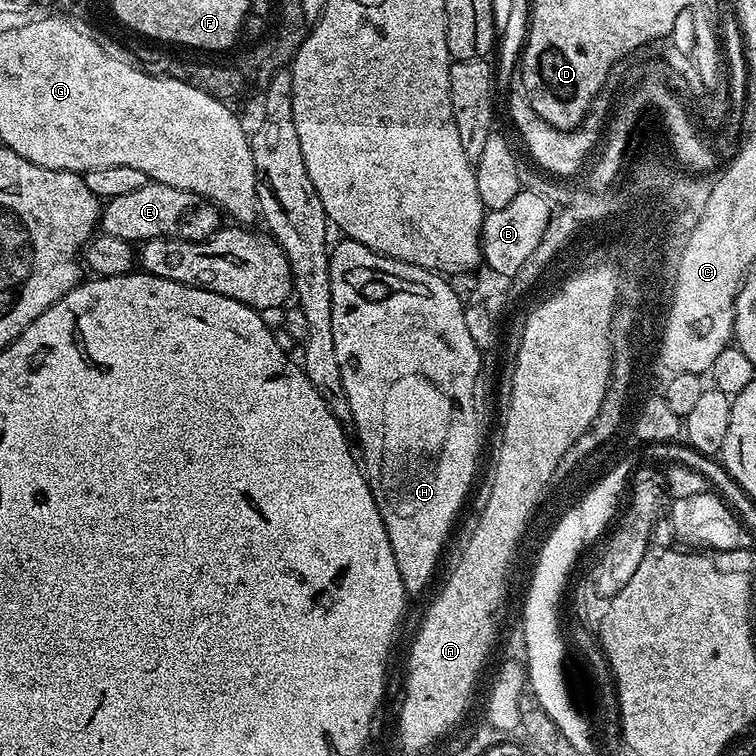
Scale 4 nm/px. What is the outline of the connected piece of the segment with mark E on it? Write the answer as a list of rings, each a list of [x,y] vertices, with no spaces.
[[[149,182],[146,186],[142,186],[142,190],[134,190],[130,194],[122,194],[122,198],[107,201],[100,213],[98,228],[105,236],[113,236],[114,238],[122,238],[133,242],[143,242],[154,238],[162,238],[163,236],[167,240],[202,241],[207,236],[212,236],[216,233],[216,229],[221,227],[221,224],[222,213],[219,207],[213,204],[211,200],[202,198],[198,194],[190,194],[186,190],[178,190],[174,186]]]

